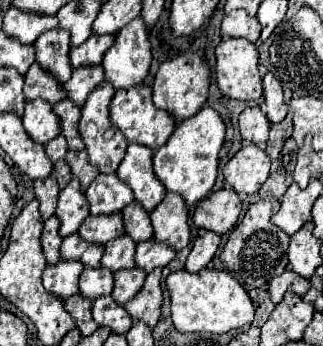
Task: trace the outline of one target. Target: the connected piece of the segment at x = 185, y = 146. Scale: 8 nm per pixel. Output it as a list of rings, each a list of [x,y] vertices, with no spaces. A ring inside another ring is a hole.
[[[202,107],[196,115],[178,123],[168,143],[154,151],[156,177],[168,193],[178,193],[188,207],[200,203],[214,187],[218,171],[218,153],[224,145],[224,129],[224,121],[214,109]]]

